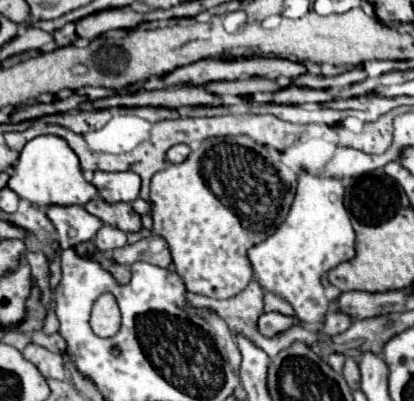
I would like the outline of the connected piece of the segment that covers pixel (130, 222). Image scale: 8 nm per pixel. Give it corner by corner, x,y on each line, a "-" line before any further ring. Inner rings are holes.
95,197
93,201
89,201
85,205
85,209
99,217
105,225
111,225
111,227
119,227
121,231
125,233
137,233
143,225
141,225
141,215
133,211
133,207
129,203
115,203
115,205
109,205
105,203
101,197

